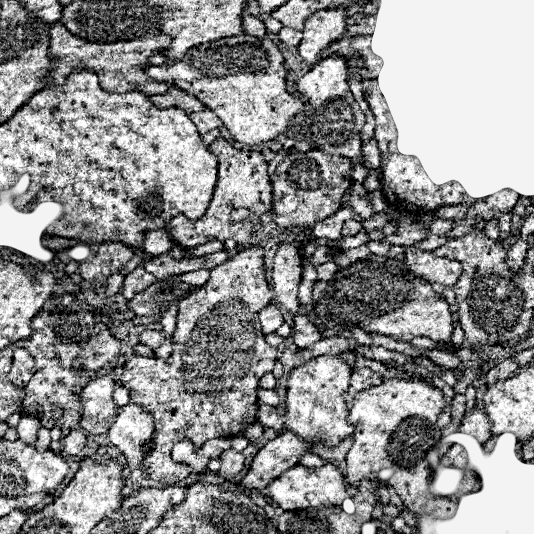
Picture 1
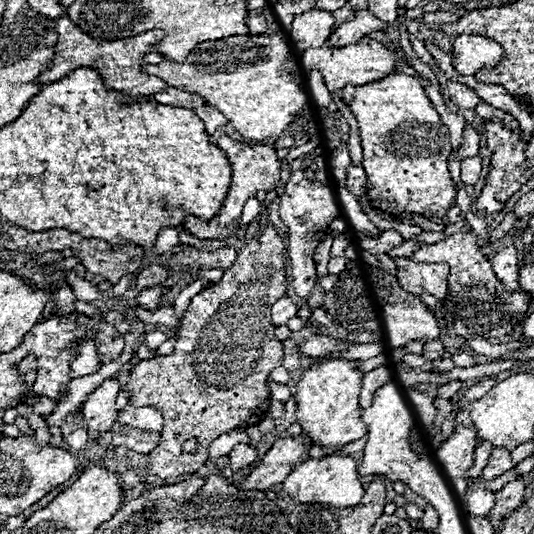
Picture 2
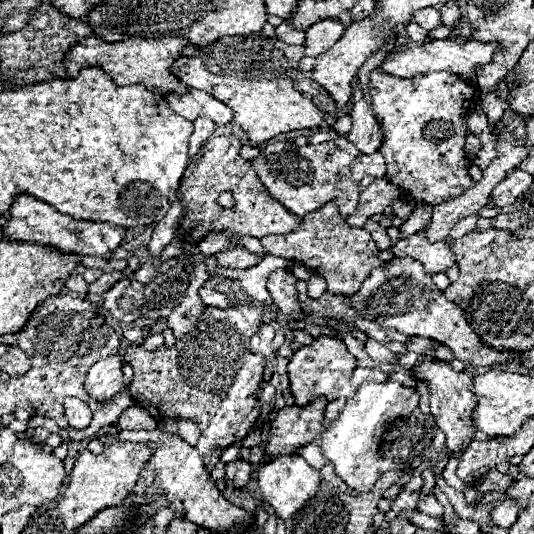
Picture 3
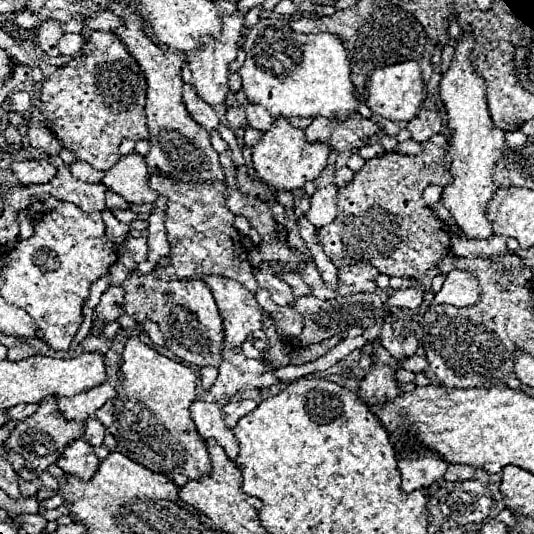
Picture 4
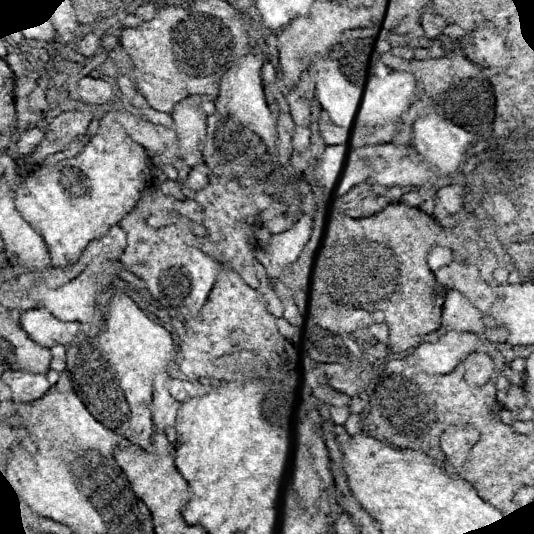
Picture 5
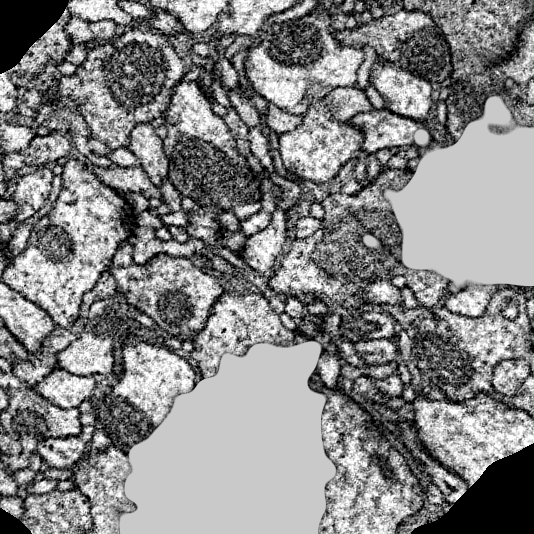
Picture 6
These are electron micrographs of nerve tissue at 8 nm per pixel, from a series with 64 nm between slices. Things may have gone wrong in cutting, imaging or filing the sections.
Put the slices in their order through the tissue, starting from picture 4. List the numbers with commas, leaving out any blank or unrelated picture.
4, 3, 5, 6, 1, 2

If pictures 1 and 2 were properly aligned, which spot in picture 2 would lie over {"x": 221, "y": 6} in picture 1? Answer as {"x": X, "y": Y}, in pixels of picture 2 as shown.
{"x": 227, "y": 3}

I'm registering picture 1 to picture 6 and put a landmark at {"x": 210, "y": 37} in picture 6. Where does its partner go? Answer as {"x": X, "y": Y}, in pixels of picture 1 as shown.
{"x": 472, "y": 385}

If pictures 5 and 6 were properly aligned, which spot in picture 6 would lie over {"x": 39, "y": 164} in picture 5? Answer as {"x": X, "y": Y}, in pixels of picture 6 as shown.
{"x": 14, "y": 232}

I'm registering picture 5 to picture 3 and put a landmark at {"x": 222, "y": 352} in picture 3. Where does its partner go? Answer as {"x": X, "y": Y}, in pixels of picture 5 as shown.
{"x": 352, "y": 265}

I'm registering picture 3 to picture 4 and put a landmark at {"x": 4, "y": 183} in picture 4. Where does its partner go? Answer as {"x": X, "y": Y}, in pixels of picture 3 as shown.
{"x": 522, "y": 162}

